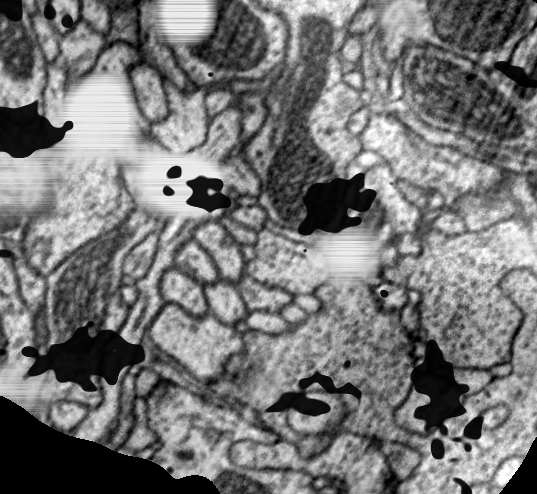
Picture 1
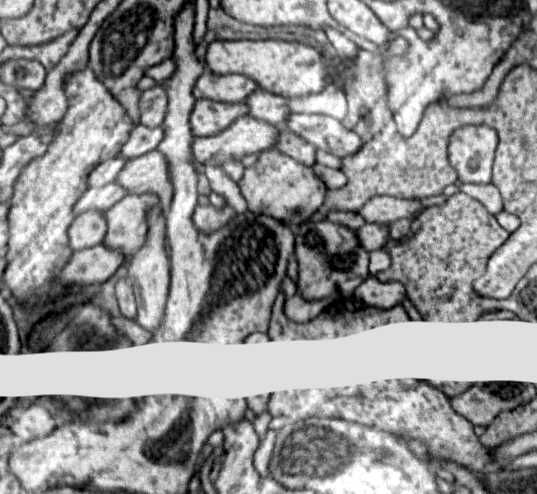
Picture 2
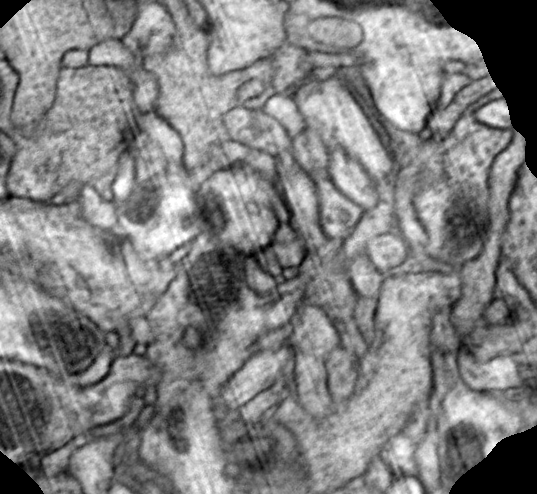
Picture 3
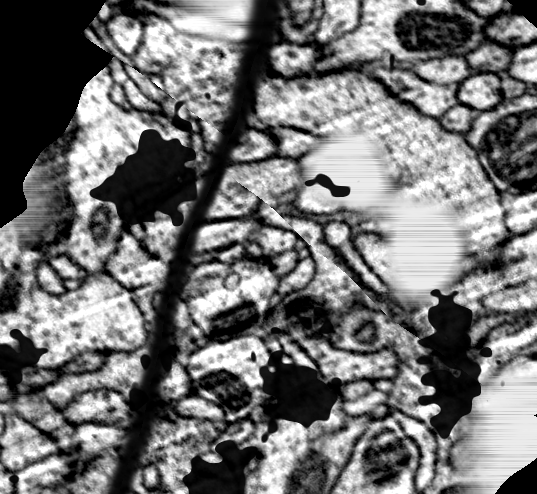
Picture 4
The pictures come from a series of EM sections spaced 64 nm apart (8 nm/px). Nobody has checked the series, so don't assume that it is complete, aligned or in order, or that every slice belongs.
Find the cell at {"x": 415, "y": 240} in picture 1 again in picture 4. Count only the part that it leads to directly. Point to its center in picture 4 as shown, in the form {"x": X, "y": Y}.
{"x": 196, "y": 406}

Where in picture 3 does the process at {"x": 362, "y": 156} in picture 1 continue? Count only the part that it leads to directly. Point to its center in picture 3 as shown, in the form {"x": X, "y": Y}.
{"x": 137, "y": 273}

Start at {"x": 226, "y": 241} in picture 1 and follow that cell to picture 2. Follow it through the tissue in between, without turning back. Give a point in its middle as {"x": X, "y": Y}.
{"x": 248, "y": 136}

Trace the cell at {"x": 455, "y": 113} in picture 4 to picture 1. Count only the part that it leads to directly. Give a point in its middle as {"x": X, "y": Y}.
{"x": 95, "y": 11}

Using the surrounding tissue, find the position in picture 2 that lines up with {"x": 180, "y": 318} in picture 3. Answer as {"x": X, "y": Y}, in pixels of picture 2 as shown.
{"x": 244, "y": 312}

